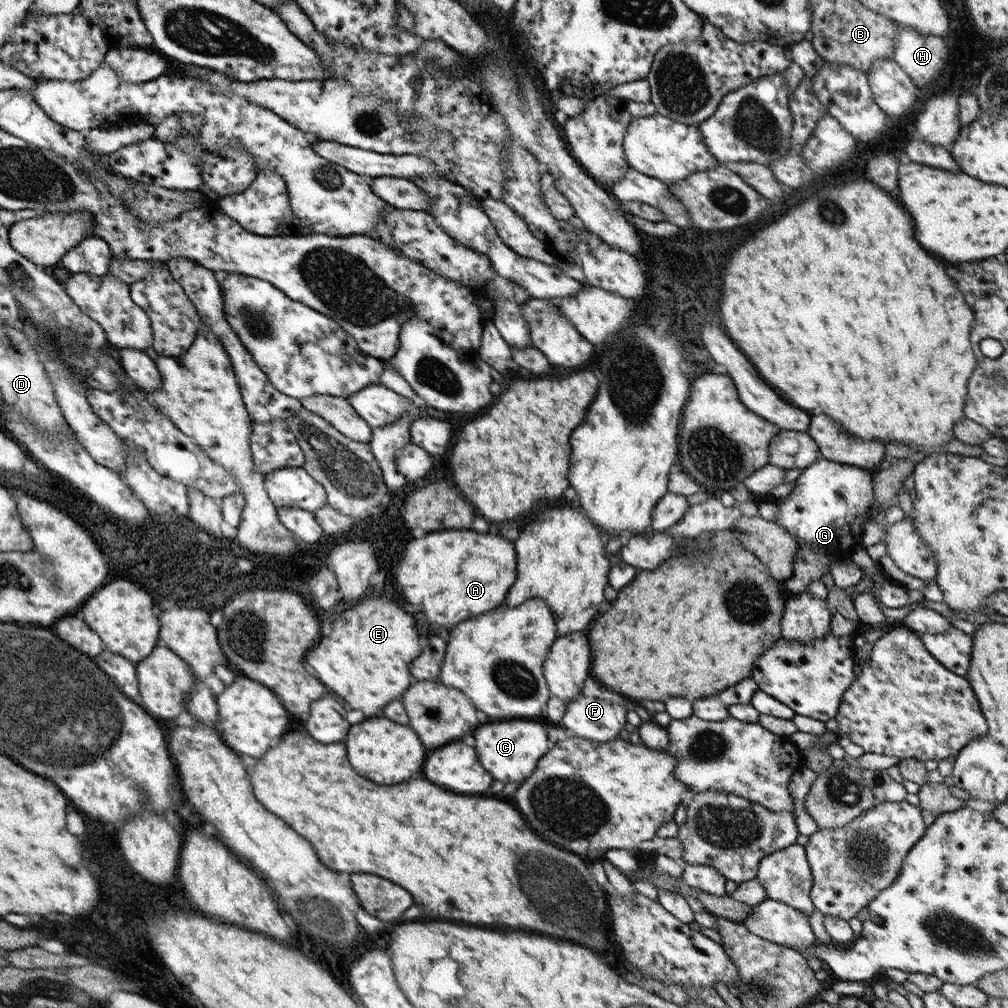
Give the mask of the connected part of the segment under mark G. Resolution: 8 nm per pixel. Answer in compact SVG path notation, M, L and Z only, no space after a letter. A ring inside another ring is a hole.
M821 457L802 469L794 483L791 492L777 503L774 520L798 540L790 577L779 584L783 600L807 590L809 581L820 580L822 572L827 572L830 564L850 560L850 554L857 547L862 547L862 526L871 518L870 506L874 501L871 474L866 469Z

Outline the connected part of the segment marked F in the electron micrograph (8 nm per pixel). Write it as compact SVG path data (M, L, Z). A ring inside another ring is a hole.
M586 678L577 696L566 702L560 725L567 730L567 733L589 739L589 742L603 744L603 742L617 740L619 739L619 732L629 728L625 720L626 702L627 698L623 700L621 696L605 690L599 682L595 682L595 679Z

